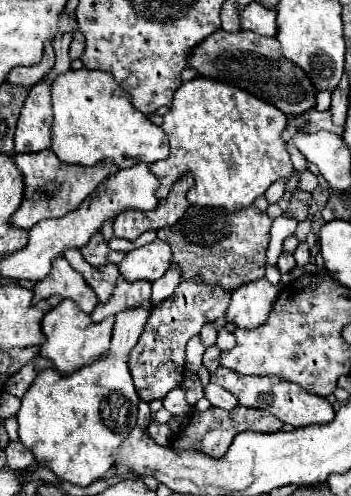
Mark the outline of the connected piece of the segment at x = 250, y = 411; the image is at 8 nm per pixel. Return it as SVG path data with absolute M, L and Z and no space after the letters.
M236 406L232 410L222 410L218 408L218 414L214 412L214 408L206 410L206 412L192 412L188 424L184 426L184 430L180 432L180 436L172 442L174 448L182 448L182 450L200 450L212 458L222 458L228 450L228 446L232 444L234 436L244 432L244 430L252 430L252 432L278 432L282 430L282 422L272 416L266 410L254 410L254 408L246 408L246 406Z

